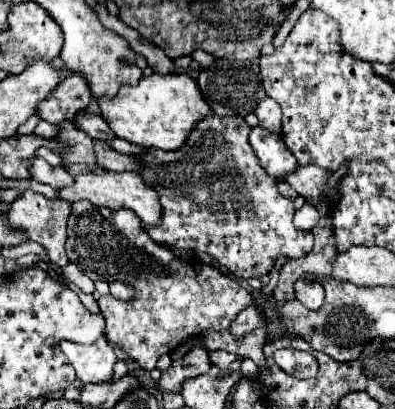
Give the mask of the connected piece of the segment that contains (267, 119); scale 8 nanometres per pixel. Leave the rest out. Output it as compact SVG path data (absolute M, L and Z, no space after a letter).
M270 97L262 99L258 103L258 107L254 109L254 115L258 117L260 127L264 127L264 129L268 129L272 133L280 133L280 127L282 127L280 117L282 117L282 113L280 113L280 105L276 101L272 101Z

